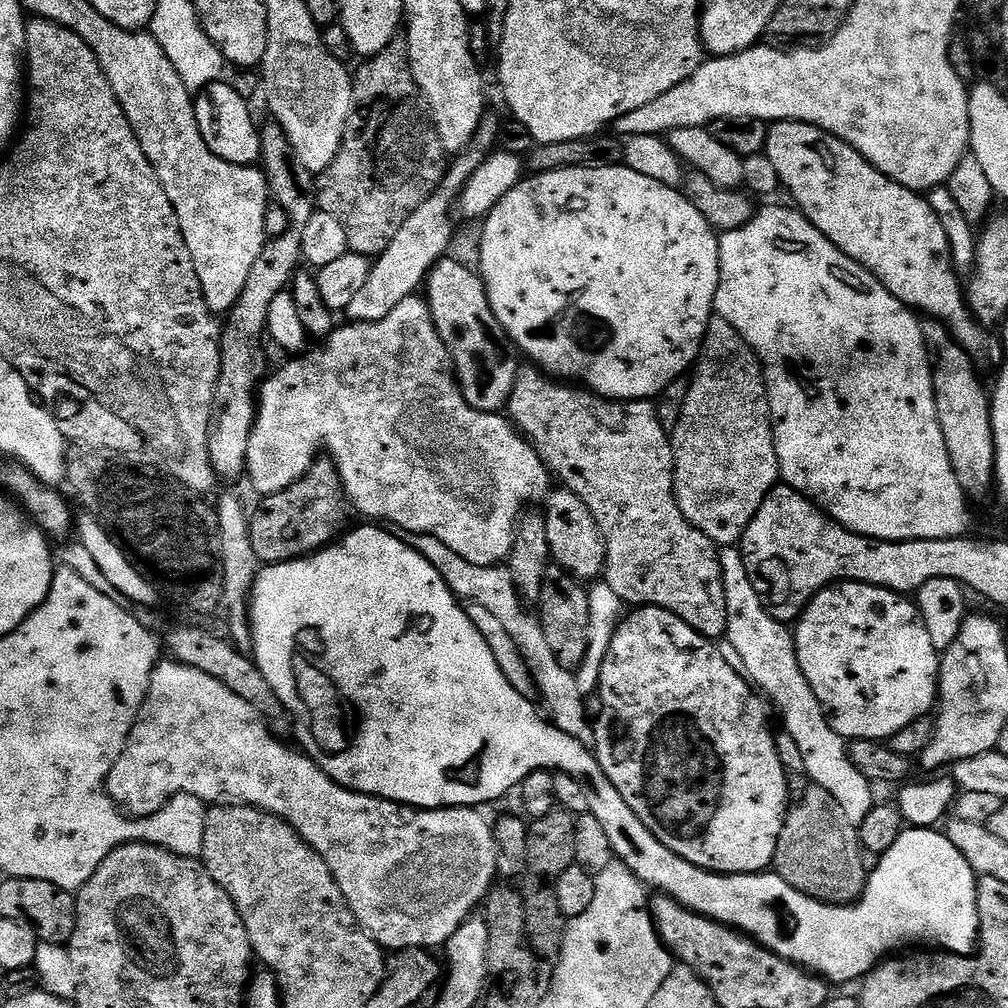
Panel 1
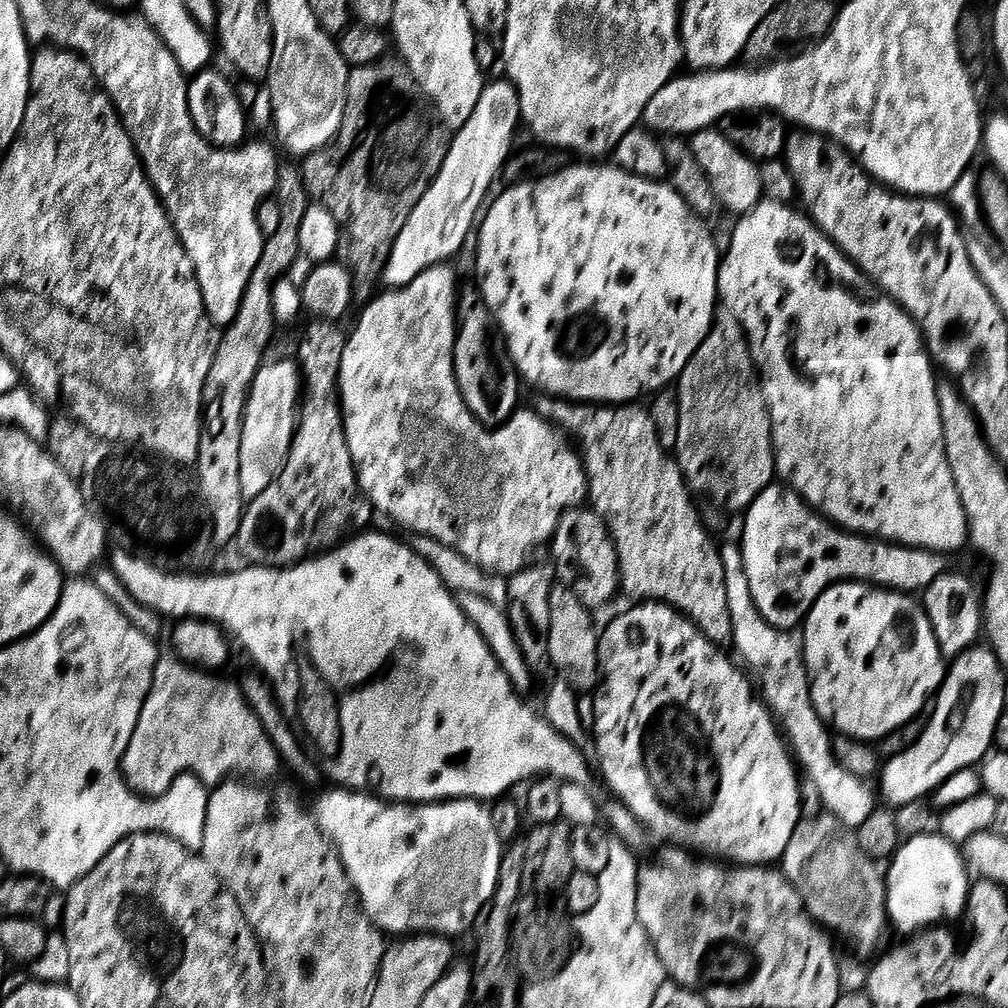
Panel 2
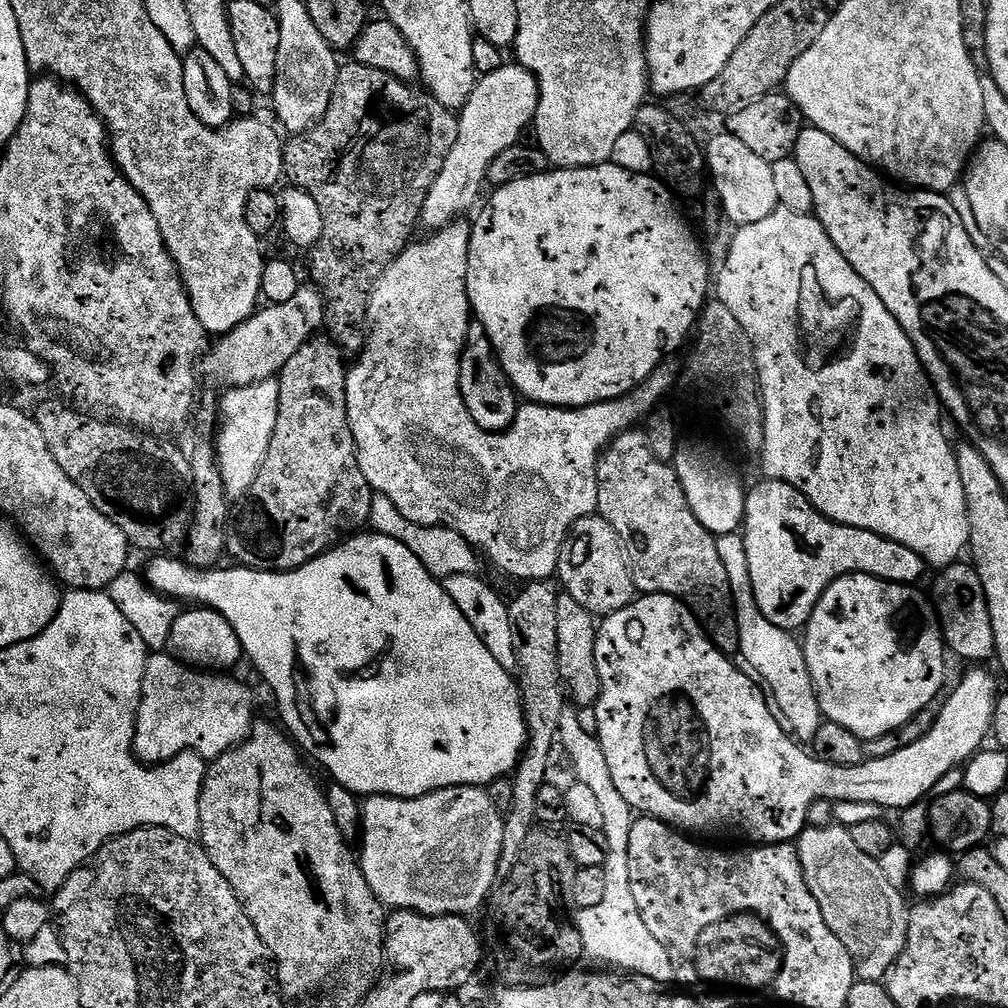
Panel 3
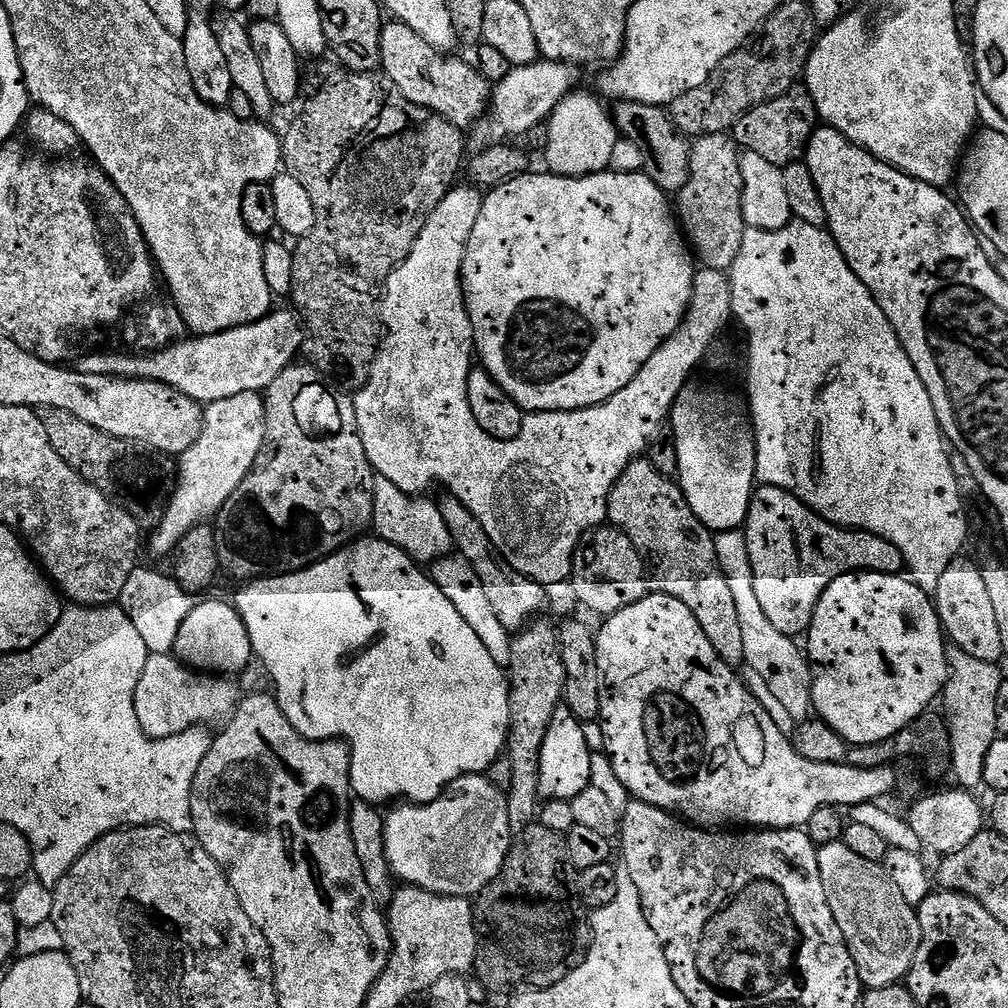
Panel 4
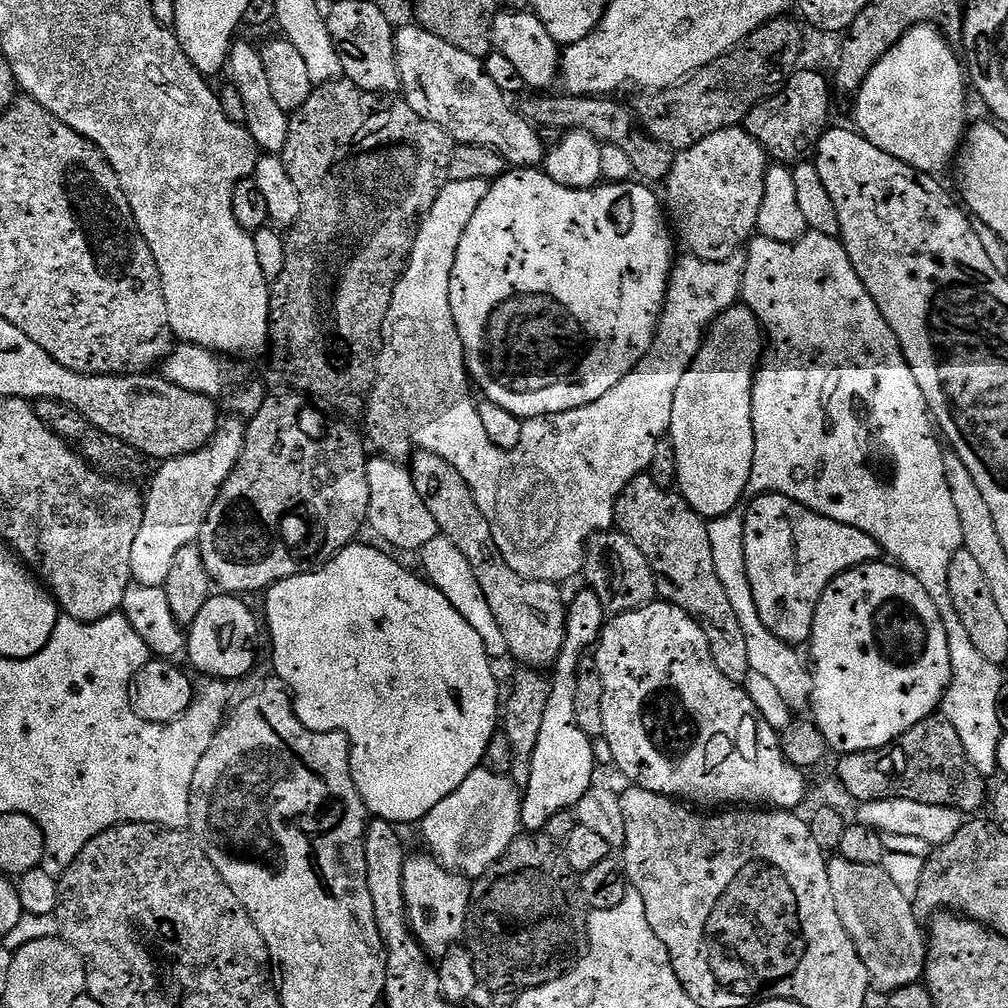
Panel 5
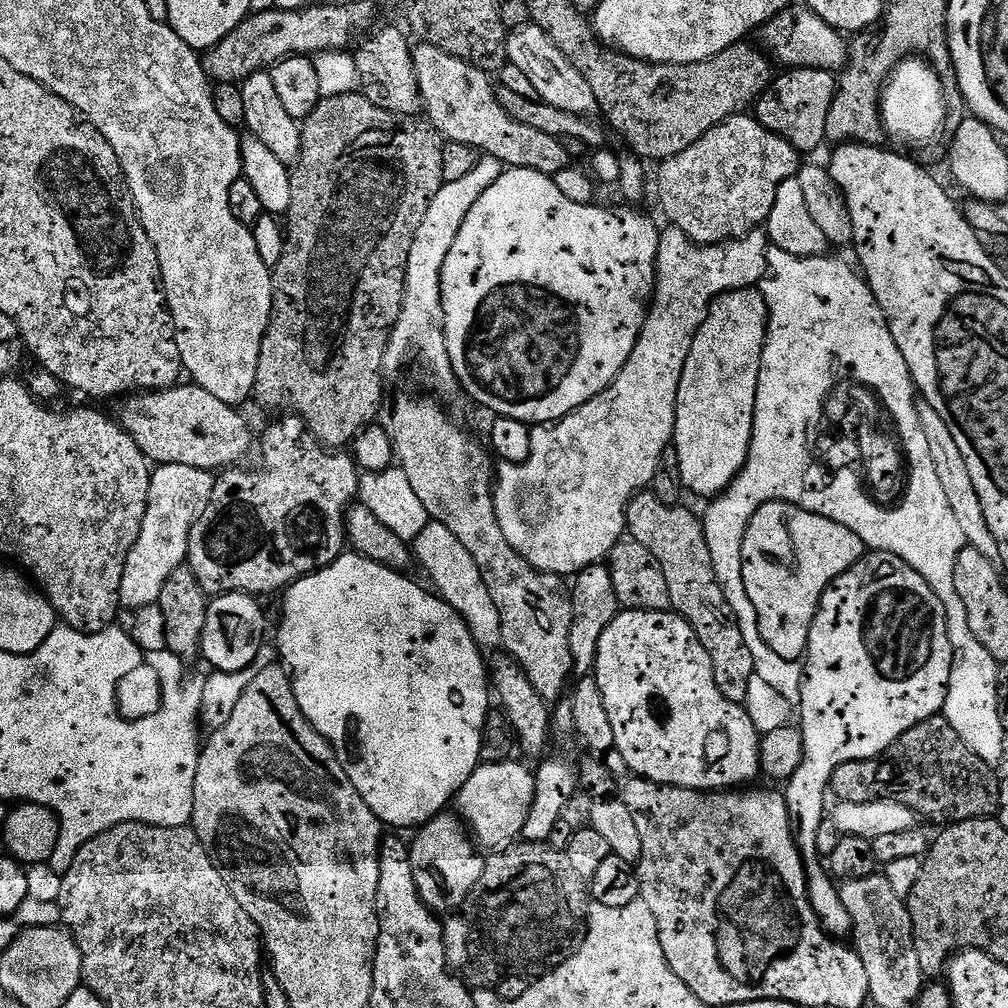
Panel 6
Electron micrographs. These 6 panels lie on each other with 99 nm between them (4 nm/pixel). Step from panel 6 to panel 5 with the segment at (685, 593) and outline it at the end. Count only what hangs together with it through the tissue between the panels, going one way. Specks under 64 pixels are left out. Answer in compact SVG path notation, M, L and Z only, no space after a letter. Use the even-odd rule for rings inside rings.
M650 475L635 476L622 490L616 503L615 527L642 554L648 556L650 566L656 572L656 590L661 601L678 606L684 612L689 612L700 623L701 630L706 634L706 642L710 642L710 654L714 654L714 666L730 678L730 682L743 685L752 672L750 653L746 651L746 634L742 634L742 626L738 626L738 618L730 607L730 598L718 578L718 570L714 570L714 550L710 550L710 534L705 517L699 516L687 504L679 491L658 486Z

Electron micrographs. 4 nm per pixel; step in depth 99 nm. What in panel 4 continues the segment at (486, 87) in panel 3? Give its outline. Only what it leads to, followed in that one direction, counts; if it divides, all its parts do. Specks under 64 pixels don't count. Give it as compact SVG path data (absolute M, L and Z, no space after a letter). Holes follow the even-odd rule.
M543 58L537 60L535 64L513 68L511 72L506 74L506 78L502 78L500 84L492 88L492 98L486 118L480 121L474 132L477 145L487 146L493 142L504 142L509 138L516 138L512 136L524 138L532 126L545 123L548 117L552 115L552 111L577 87L576 76L572 72L575 71L571 64L561 64L559 61Z

